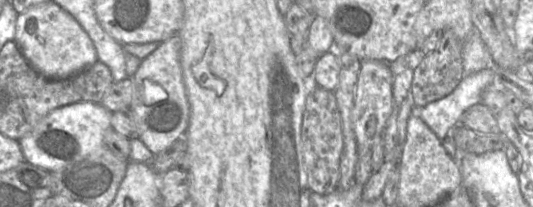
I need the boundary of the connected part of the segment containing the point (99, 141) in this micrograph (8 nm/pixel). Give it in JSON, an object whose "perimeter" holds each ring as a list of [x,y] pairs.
{"perimeter":[[[77,102],[64,105],[50,111],[17,141],[26,162],[48,172],[58,171],[105,147],[105,134],[112,128],[111,117],[112,112],[101,103]]]}

